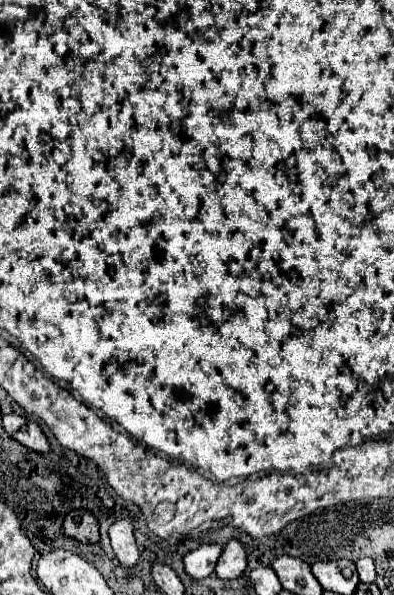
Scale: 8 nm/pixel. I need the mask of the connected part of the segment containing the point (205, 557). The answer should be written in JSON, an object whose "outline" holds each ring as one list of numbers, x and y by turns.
{"outline":[[208,543,200,545,198,549,190,551,184,557,184,569,190,577,194,579,204,579,214,573,218,557,222,555,222,545,220,543]]}

